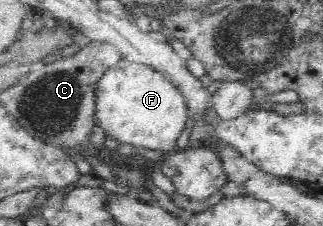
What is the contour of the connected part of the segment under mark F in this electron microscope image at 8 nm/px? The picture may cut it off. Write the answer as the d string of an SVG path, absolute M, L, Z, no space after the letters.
M121 59L97 82L95 116L108 138L136 148L171 153L177 148L186 121L187 106L178 89L151 66Z

